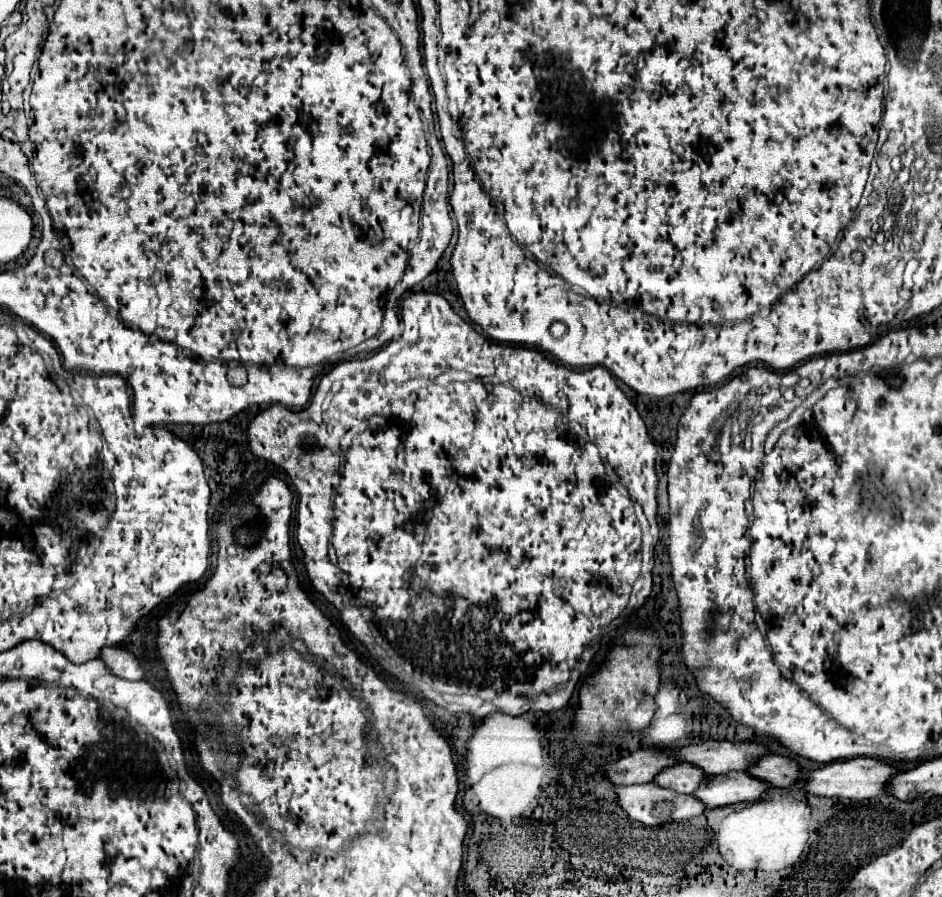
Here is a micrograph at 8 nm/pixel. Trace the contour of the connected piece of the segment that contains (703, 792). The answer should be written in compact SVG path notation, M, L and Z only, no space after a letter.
M727 772L717 776L705 776L693 796L699 798L705 808L719 808L735 802L759 800L767 788L769 784L755 780L753 776L745 776L745 772Z

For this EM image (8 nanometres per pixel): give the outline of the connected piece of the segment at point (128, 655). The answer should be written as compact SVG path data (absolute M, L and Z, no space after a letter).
M115 646L115 648L103 648L101 658L105 660L105 664L111 668L113 674L125 678L125 680L141 680L143 678L143 668L139 664L139 660L135 658L133 652Z

